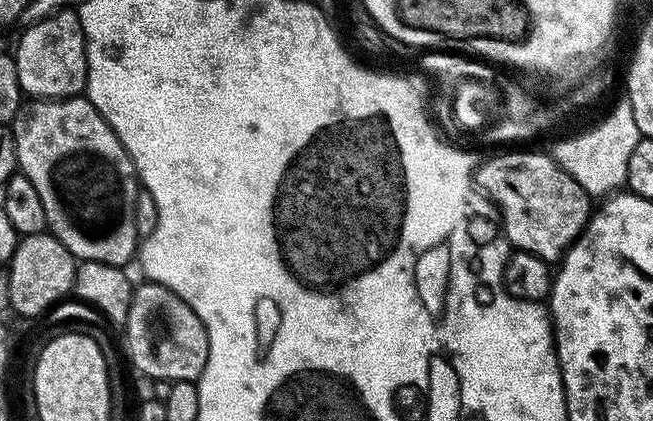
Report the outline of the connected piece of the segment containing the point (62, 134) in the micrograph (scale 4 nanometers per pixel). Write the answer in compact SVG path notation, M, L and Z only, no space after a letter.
M83 95L69 100L32 100L17 112L11 125L16 139L16 162L19 171L38 190L46 210L47 231L70 250L77 261L106 262L117 266L137 255L138 237L134 226L134 202L138 191L136 168L114 130L98 114L98 110Z

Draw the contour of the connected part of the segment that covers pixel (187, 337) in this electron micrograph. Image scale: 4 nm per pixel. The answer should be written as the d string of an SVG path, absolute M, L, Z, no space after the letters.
M140 282L133 287L130 310L122 331L123 351L126 356L128 351L139 375L150 376L155 381L199 381L208 357L208 335L198 314L194 314L194 310L166 286Z

